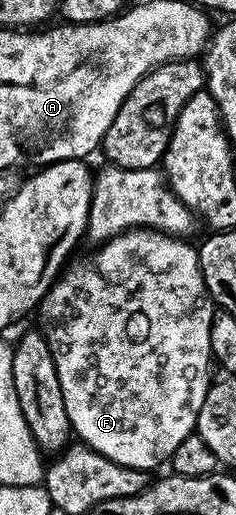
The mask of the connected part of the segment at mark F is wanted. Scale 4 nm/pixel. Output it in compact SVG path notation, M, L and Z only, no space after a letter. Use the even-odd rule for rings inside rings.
M133 227L129 231L123 231L106 243L98 244L94 248L95 252L83 264L71 263L51 284L50 291L44 295L37 308L37 327L42 331L57 365L57 377L61 381L61 393L65 397L65 413L69 413L72 432L94 451L109 457L109 461L148 473L154 472L154 467L159 467L162 463L164 466L170 460L173 449L177 449L177 445L181 445L181 441L185 441L185 437L196 430L198 413L205 402L207 389L213 382L209 329L216 308L203 280L198 250L194 246L190 247L187 242L186 238L167 235L164 231L153 231L149 227Z

